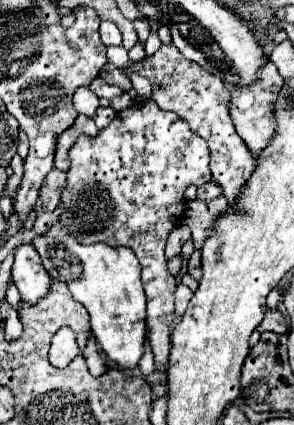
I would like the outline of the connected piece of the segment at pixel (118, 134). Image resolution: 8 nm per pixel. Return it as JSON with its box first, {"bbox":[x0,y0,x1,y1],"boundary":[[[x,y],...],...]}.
{"bbox":[60,99,212,369],"boundary":[[[152,99],[140,101],[130,109],[116,113],[114,121],[100,131],[96,139],[80,137],[76,145],[70,149],[70,171],[68,171],[68,185],[62,193],[62,203],[66,211],[60,215],[60,223],[76,233],[82,243],[110,243],[110,245],[124,245],[130,247],[140,265],[142,265],[142,287],[146,291],[148,301],[148,327],[150,327],[150,345],[154,351],[156,367],[162,369],[168,363],[170,355],[170,329],[174,321],[174,277],[168,271],[168,259],[164,255],[168,233],[180,223],[184,215],[184,191],[190,185],[208,183],[212,179],[210,173],[210,157],[208,145],[198,137],[186,121],[182,121],[172,111],[162,111],[154,105]]]}

